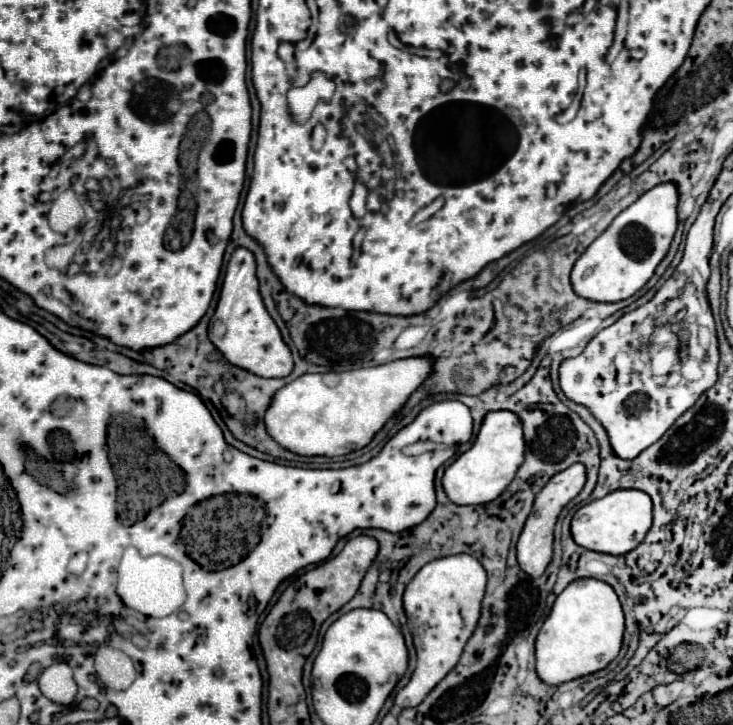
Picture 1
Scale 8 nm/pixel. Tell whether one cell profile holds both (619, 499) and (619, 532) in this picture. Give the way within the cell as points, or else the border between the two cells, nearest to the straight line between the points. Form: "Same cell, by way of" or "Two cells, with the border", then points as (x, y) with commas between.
Same cell, by way of (624, 516)

